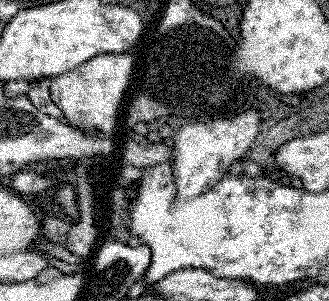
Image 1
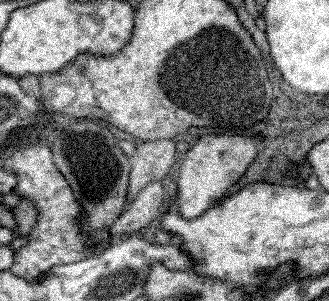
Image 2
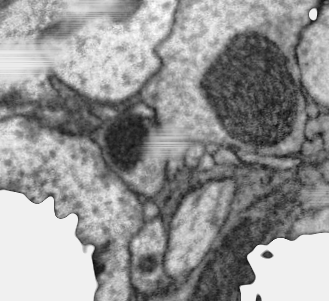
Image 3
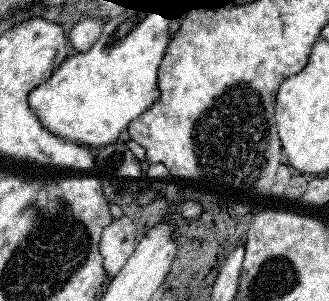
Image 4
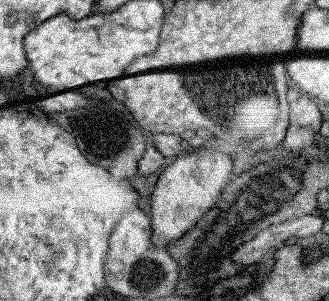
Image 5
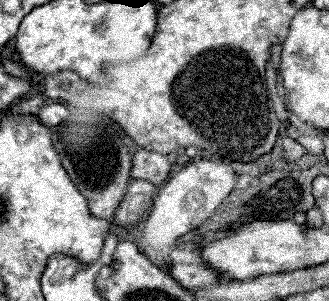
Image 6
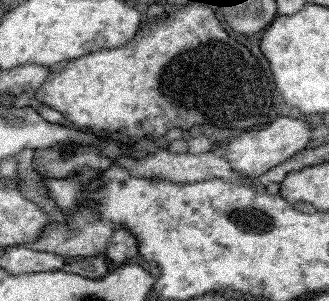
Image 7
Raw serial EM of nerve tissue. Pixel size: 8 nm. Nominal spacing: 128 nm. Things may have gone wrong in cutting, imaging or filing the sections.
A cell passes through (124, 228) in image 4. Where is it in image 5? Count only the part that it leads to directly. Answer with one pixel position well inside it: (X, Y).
(134, 269)

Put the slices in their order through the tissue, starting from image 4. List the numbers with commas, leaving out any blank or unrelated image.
4, 3, 5, 6, 2, 1, 7

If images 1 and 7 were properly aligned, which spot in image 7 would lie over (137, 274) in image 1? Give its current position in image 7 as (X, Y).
(156, 290)

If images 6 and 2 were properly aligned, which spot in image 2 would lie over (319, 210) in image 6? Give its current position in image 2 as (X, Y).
(328, 184)

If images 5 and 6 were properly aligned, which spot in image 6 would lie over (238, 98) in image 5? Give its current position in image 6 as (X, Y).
(234, 128)

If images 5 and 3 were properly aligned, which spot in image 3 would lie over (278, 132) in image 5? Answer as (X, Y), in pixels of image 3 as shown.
(294, 135)

